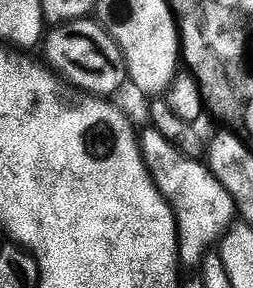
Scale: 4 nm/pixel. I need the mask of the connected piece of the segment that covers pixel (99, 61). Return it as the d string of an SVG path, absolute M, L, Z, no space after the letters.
M83 19L51 28L45 34L45 41L45 60L49 68L71 86L74 84L83 94L110 99L113 98L113 93L121 91L122 84L127 84L128 74L124 55L118 44L111 39L109 32L103 29L97 20Z

